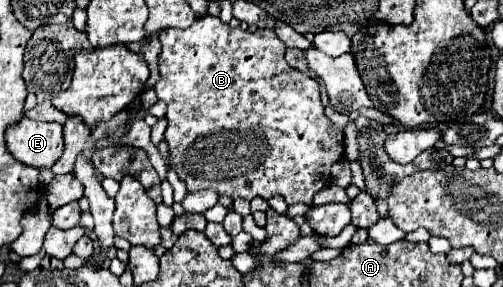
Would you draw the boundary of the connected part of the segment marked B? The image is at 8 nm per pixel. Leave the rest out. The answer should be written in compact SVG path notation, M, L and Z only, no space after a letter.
M202 17L196 19L188 29L164 29L160 33L160 43L162 43L162 53L160 53L160 81L156 83L156 93L158 99L162 99L168 105L168 127L166 127L166 135L164 141L168 143L168 165L176 171L176 175L186 183L188 191L200 191L200 189L214 189L218 191L218 195L228 195L232 199L242 197L246 201L252 201L254 197L262 197L262 199L270 199L274 195L284 197L284 201L290 203L306 203L306 205L314 205L314 195L332 185L332 165L344 159L344 135L342 129L336 127L326 115L324 115L324 105L320 99L320 87L318 81L314 81L312 77L308 77L306 73L292 69L286 61L284 61L284 51L286 45L278 39L278 35L272 29L256 29L252 31L244 31L244 29L232 29L230 25L224 25L218 17Z

